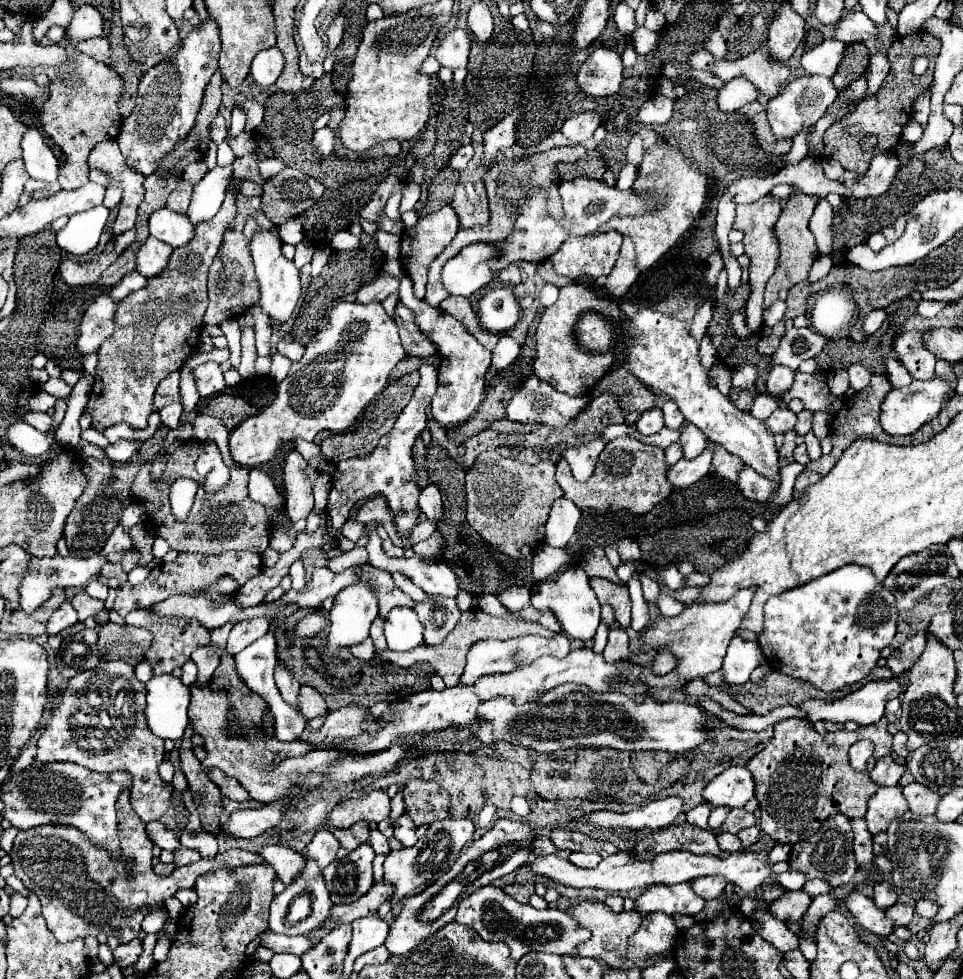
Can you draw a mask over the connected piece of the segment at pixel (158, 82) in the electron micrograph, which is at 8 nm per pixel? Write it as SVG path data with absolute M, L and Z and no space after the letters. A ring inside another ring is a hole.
M208 16L184 36L172 58L166 58L164 62L156 64L144 74L138 88L136 108L122 122L122 132L118 136L120 150L130 168L144 176L152 174L158 168L158 162L164 158L164 154L188 136L190 128L194 126L204 88L210 82L214 70L218 68L218 52L220 36L216 30L216 22Z

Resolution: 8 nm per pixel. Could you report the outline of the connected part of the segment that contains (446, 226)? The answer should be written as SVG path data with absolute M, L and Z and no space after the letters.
M444 206L436 212L432 212L426 218L420 218L416 226L406 228L402 234L402 248L400 248L400 262L402 268L408 272L408 276L412 276L414 282L414 296L416 298L424 298L424 288L426 288L426 276L428 276L428 266L430 262L454 240L456 232L458 232L458 216L454 212L452 206Z

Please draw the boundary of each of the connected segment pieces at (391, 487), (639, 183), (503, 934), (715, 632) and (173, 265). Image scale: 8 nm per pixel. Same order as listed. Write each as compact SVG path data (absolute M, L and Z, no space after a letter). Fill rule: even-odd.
M424 362L418 372L420 372L420 382L414 390L414 396L410 398L406 408L400 412L394 428L378 442L374 452L368 456L350 458L350 460L342 460L336 464L338 470L332 478L332 490L330 490L328 506L326 506L326 514L332 520L334 530L340 530L340 526L348 520L348 512L352 510L352 506L356 502L372 498L372 496L382 496L388 502L388 506L394 514L394 520L396 520L396 530L400 534L408 534L412 530L412 526L416 524L418 514L420 514L420 508L418 508L420 488L414 482L416 468L414 468L414 460L412 460L412 446L414 446L414 440L418 438L418 434L428 424L426 408L430 406L430 400L438 388L438 366Z
M658 134L656 142L644 154L644 160L640 164L640 174L638 174L638 180L634 182L634 188L652 190L652 192L656 190L660 196L664 196L666 204L654 214L646 214L638 218L612 218L598 230L598 232L618 230L620 234L628 236L634 242L636 262L638 262L636 270L640 276L646 274L678 242L678 238L692 226L694 218L698 218L698 214L702 212L706 190L708 190L708 178L704 172L696 170L690 160L684 160L684 158L686 156L678 144L670 144L666 136Z
M484 886L472 892L468 898L458 902L458 914L454 918L478 932L478 936L486 942L504 942L512 952L512 960L520 960L524 954L536 952L552 952L552 954L576 954L576 946L586 942L590 932L580 928L566 912L558 908L536 910L530 904L520 904L498 886Z
M752 588L750 590L740 590L732 600L724 604L694 604L690 608L684 608L682 614L668 618L660 616L646 632L640 636L640 648L652 648L660 652L660 648L668 648L672 656L676 656L676 668L680 678L686 682L692 682L694 678L702 678L714 670L722 668L722 658L726 654L726 648L732 640L732 634L740 626L744 612L750 606L752 600Z
M234 180L228 186L226 200L218 214L210 222L200 224L186 246L172 252L168 268L160 276L148 280L146 288L130 292L118 304L114 332L100 346L98 370L94 375L88 406L84 408L84 412L92 416L92 428L102 432L116 426L116 422L126 422L134 430L146 428L148 416L152 414L152 396L156 386L170 372L180 370L184 360L198 346L202 316L208 304L206 276L220 248L222 234L236 216L234 192L238 186L240 180Z

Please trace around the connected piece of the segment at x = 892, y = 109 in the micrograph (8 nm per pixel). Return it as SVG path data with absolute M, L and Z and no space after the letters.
M916 32L910 36L900 36L890 48L888 48L888 60L890 60L890 72L882 84L882 88L876 92L876 96L868 96L858 102L854 110L850 110L844 118L840 118L836 124L832 124L824 134L824 148L816 154L816 158L828 158L842 164L844 170L864 174L868 170L868 164L872 156L892 150L902 134L904 124L912 116L912 104L916 102L918 94L924 92L932 82L932 70L928 70L922 76L916 76L910 66L918 56L926 56L930 62L936 62L940 54L940 40L936 40L928 32Z

